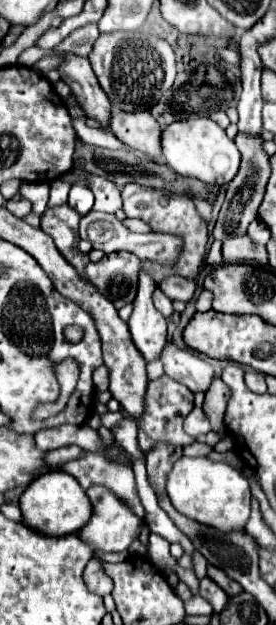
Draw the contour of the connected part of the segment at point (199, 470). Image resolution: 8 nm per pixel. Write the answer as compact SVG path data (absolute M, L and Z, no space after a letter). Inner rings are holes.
M181 456L167 476L167 494L181 514L199 520L201 524L219 530L245 530L251 512L251 488L247 478L225 462Z

